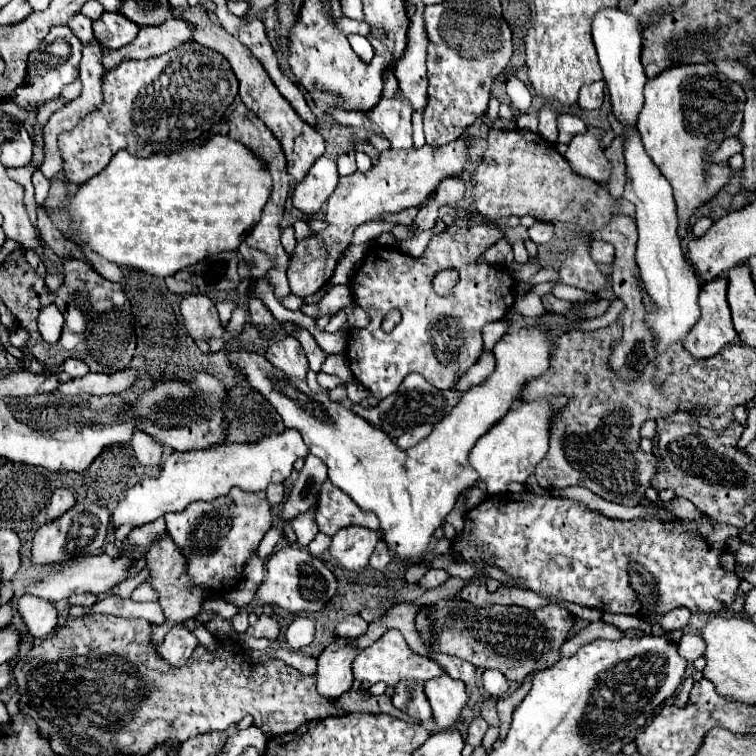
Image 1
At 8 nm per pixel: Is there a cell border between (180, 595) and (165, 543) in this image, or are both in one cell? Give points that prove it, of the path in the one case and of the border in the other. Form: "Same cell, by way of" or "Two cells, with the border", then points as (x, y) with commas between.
Same cell, by way of (181, 589), (169, 580)

